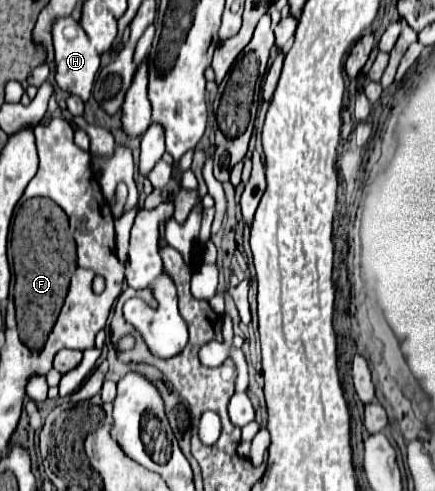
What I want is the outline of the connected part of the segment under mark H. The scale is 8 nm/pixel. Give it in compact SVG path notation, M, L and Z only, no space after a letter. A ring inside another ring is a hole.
M71 16L57 20L53 24L53 46L55 46L55 82L57 86L87 102L91 96L95 74L101 64L101 58L95 46L89 42L85 30Z

